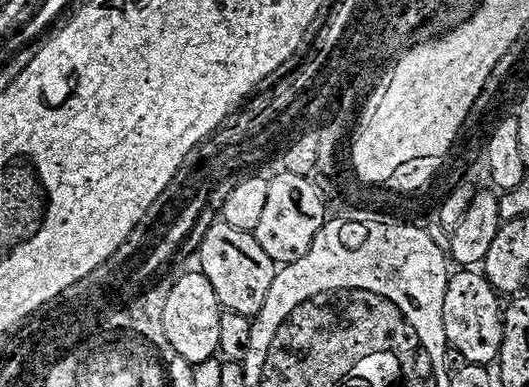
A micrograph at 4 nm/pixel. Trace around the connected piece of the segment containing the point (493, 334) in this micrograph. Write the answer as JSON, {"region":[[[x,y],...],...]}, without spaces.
{"region":[[[457,270],[450,275],[443,298],[443,326],[447,344],[459,350],[470,364],[492,365],[496,361],[501,344],[502,305],[497,305],[498,293],[484,275],[477,270]]]}

